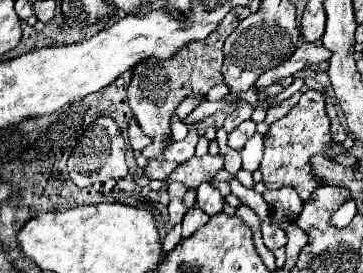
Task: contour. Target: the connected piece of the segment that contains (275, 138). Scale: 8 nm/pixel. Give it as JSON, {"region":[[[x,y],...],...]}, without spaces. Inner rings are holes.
{"region":[[[308,89],[306,93],[302,93],[298,105],[288,115],[274,121],[270,125],[270,131],[264,135],[264,159],[260,163],[260,171],[266,189],[280,189],[284,185],[290,185],[298,191],[300,199],[306,201],[318,187],[318,181],[310,173],[308,165],[308,159],[316,153],[336,157],[344,153],[344,147],[334,143],[330,137],[330,119],[324,109],[324,97],[318,91]],[[324,145],[334,145],[334,151],[330,151],[330,155],[324,153]]]}

